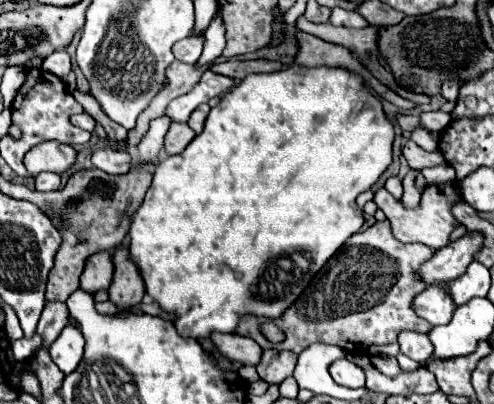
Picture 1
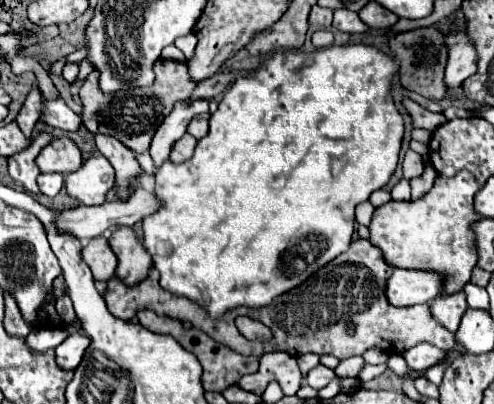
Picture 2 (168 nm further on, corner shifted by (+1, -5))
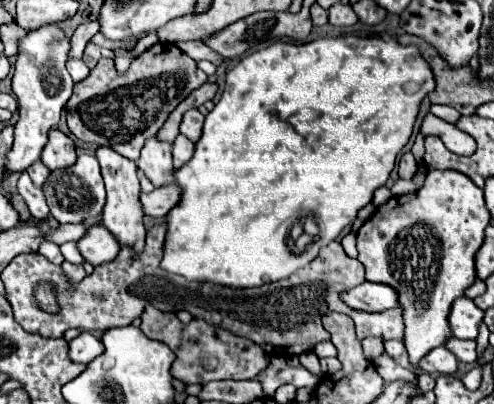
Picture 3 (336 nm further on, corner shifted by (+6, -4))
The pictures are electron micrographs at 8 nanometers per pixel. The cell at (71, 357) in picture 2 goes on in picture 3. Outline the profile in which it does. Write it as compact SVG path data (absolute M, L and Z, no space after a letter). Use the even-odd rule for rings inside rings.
M81 332L77 338L73 338L69 342L69 360L87 364L89 360L93 360L95 356L99 356L103 352L101 346L103 346L101 340L95 338L91 332Z

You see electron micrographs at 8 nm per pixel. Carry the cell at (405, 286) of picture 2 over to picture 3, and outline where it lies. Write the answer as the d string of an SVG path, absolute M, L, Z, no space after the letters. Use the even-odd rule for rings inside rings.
M363 282L353 290L345 292L343 300L351 308L365 312L385 312L389 308L397 308L397 292L393 292L389 284Z

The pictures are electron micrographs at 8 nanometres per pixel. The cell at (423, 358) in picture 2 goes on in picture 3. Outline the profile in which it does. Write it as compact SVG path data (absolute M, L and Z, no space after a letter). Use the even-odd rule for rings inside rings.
M437 346L433 352L421 358L421 370L431 376L453 374L457 370L457 358L445 346Z

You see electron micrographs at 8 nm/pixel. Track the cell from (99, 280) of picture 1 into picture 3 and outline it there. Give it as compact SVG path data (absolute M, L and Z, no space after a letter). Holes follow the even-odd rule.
M97 224L95 228L91 226L89 232L77 242L77 248L85 262L89 262L91 266L101 266L109 260L115 260L121 250L117 240L101 224Z

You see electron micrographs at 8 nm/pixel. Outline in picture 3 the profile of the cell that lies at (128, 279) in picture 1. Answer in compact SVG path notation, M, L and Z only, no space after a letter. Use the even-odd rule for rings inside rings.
M99 146L95 156L101 164L101 174L107 188L107 202L101 214L101 224L115 236L115 240L119 240L119 246L127 246L135 254L141 254L145 244L145 228L143 228L143 210L139 204L141 190L139 190L139 178L137 178L137 164L113 152L113 148L105 148L105 146Z

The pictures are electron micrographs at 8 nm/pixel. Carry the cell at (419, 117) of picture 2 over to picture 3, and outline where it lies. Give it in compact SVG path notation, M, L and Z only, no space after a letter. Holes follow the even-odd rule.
M431 112L423 118L423 124L421 124L421 134L423 136L429 136L429 134L435 134L443 140L443 144L455 152L455 154L463 154L463 156L469 156L475 152L475 140L461 132L455 124L449 124L437 116L433 116Z

